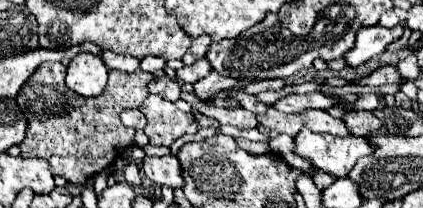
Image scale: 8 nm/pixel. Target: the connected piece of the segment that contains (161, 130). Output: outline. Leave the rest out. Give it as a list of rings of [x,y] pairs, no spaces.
[[[147,96],[139,110],[147,118],[145,134],[149,136],[149,144],[171,146],[179,136],[197,132],[195,116],[181,112],[173,102],[161,96]]]

